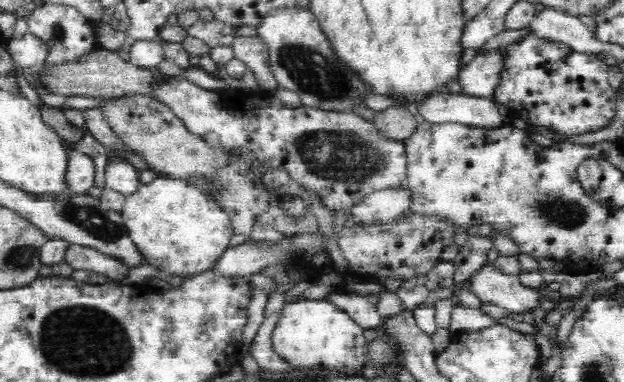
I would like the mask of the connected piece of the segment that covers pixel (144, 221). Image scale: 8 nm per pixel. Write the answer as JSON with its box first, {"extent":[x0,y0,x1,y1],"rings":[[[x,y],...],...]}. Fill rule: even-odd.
{"extent":[120,176,233,277],"rings":[[[156,176],[149,184],[139,184],[135,192],[126,196],[120,213],[128,235],[148,262],[157,268],[168,268],[172,273],[182,277],[207,271],[211,266],[211,260],[219,258],[230,246],[229,239],[233,236],[231,219],[227,213],[199,186],[181,179]]]}

